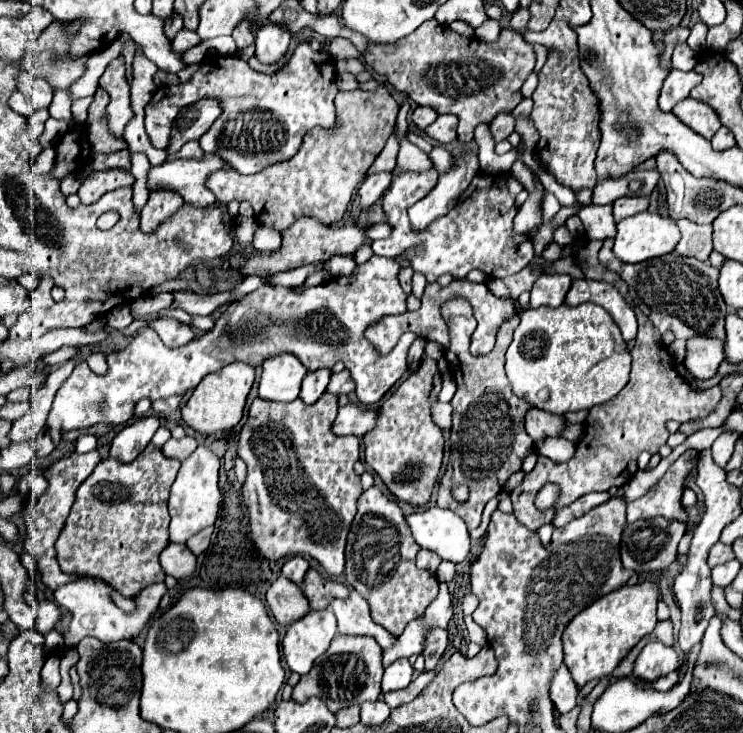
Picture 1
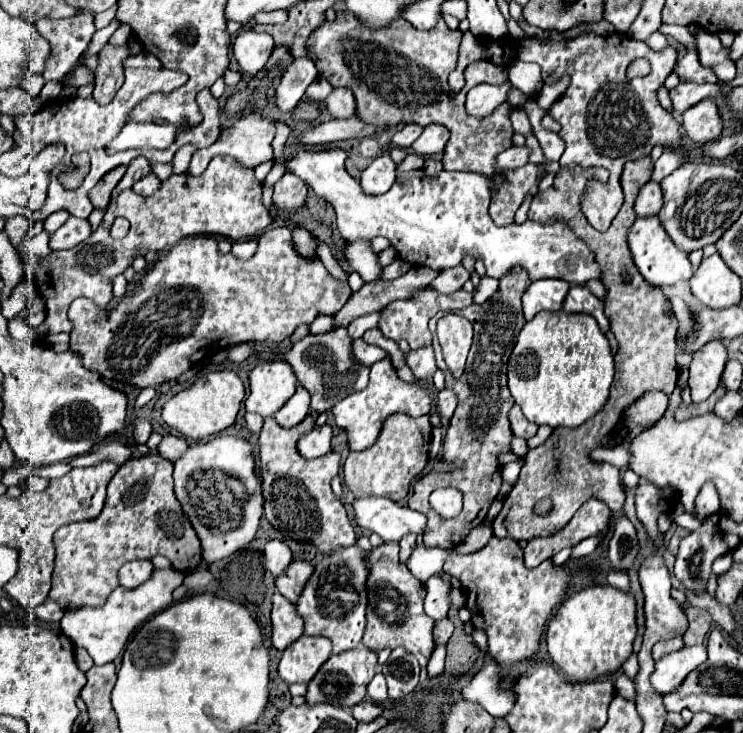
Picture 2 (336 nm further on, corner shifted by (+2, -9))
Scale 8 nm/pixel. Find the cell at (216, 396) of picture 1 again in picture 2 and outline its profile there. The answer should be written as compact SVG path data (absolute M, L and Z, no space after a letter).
M230 369L208 371L206 375L200 375L192 387L176 393L164 405L162 419L170 427L178 429L184 437L202 441L202 439L208 439L210 435L218 435L220 431L228 429L236 421L236 415L244 397L246 397L246 387L234 371Z

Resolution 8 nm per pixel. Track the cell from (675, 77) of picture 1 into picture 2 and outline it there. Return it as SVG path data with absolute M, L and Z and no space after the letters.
M680 83L670 91L672 99L672 113L676 119L692 105L700 103L702 99L718 99L720 97L720 85L718 83Z

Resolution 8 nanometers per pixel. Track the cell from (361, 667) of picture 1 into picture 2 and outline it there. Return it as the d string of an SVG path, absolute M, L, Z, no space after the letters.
M358 647L346 653L332 655L320 671L314 675L314 679L308 683L306 691L306 703L316 705L316 703L330 703L334 707L354 707L356 703L364 701L366 695L366 685L372 681L372 677L378 673L378 653L370 651L366 647Z

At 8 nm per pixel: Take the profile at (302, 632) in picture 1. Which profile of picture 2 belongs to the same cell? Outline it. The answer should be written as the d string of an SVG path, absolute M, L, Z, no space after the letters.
M302 635L298 641L284 649L278 665L278 675L288 685L308 683L330 655L332 655L330 639Z

